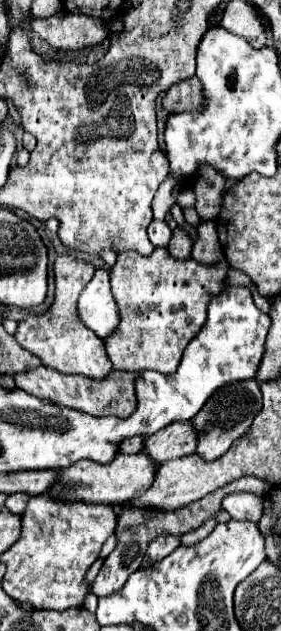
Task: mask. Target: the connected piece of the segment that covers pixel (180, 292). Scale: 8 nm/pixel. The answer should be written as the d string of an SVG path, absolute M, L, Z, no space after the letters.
M165 248L153 250L151 256L139 256L131 250L117 254L117 262L111 268L111 288L121 322L117 330L103 340L113 368L125 372L175 372L183 348L205 324L207 302L223 290L227 270L227 260L209 268L195 260L175 260Z

